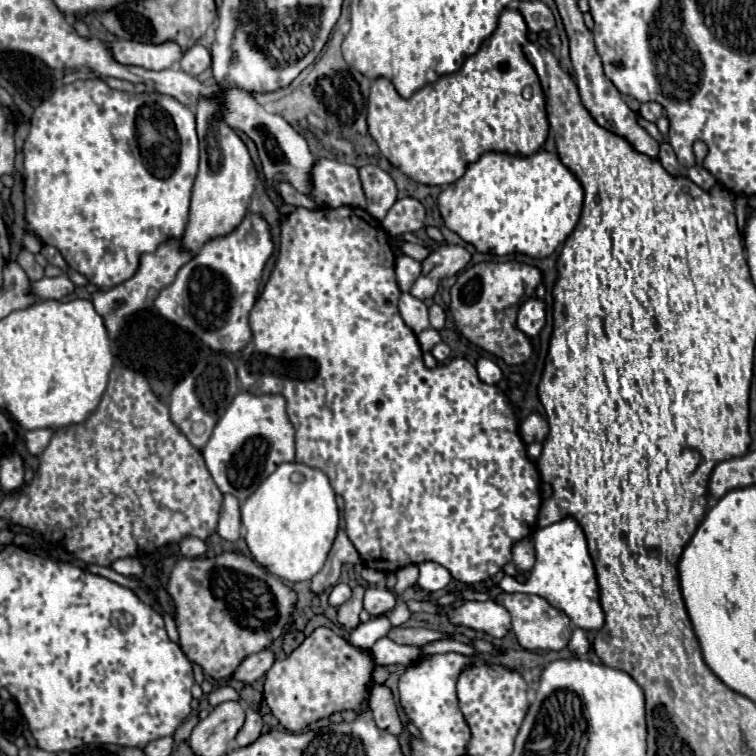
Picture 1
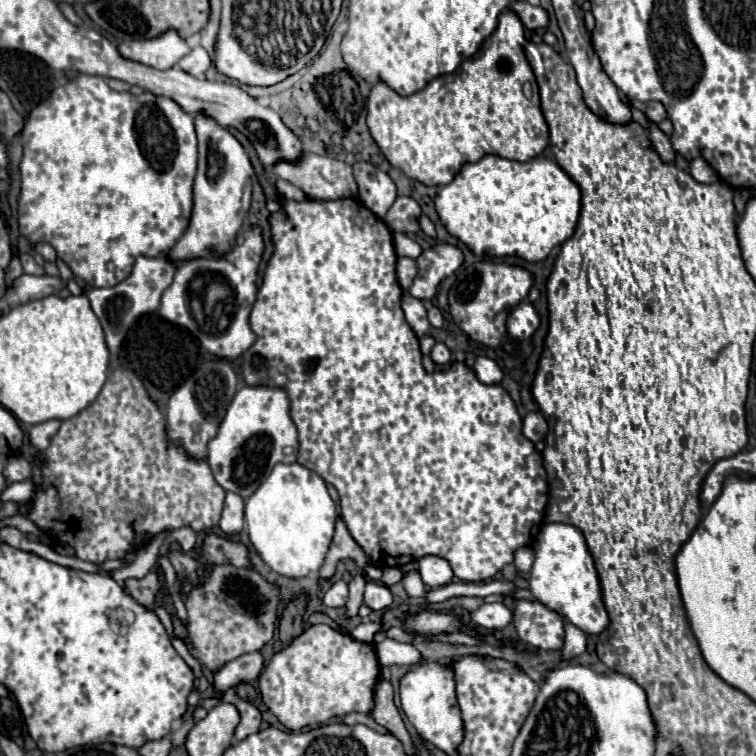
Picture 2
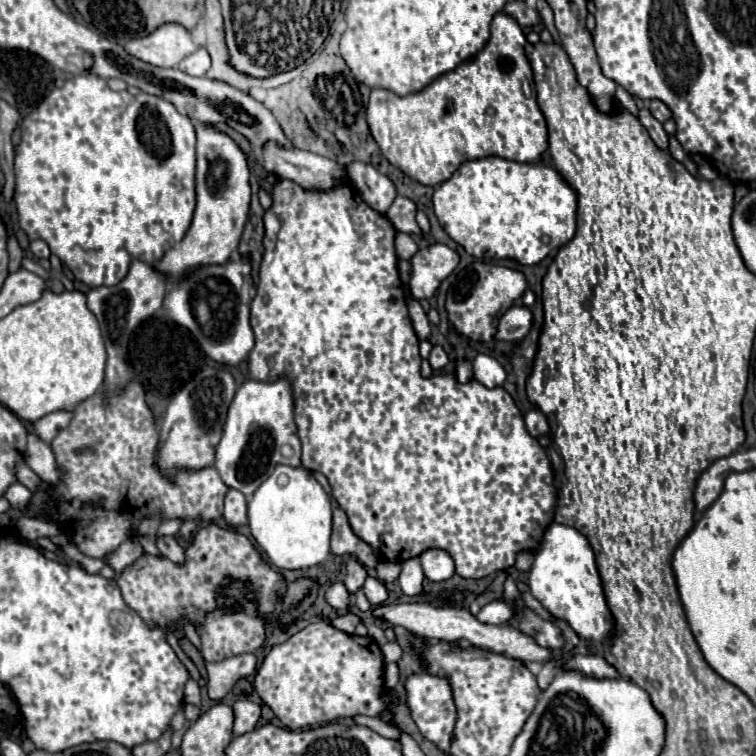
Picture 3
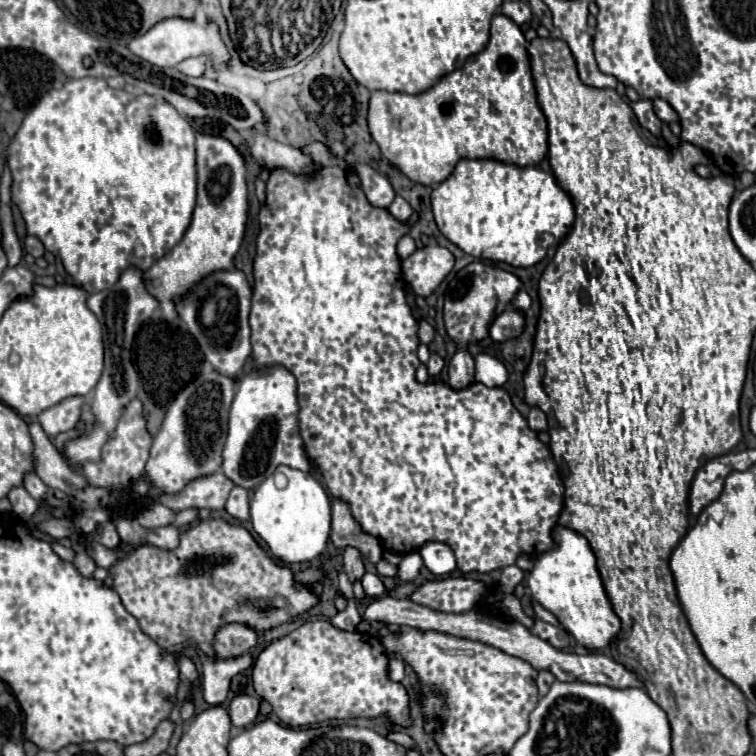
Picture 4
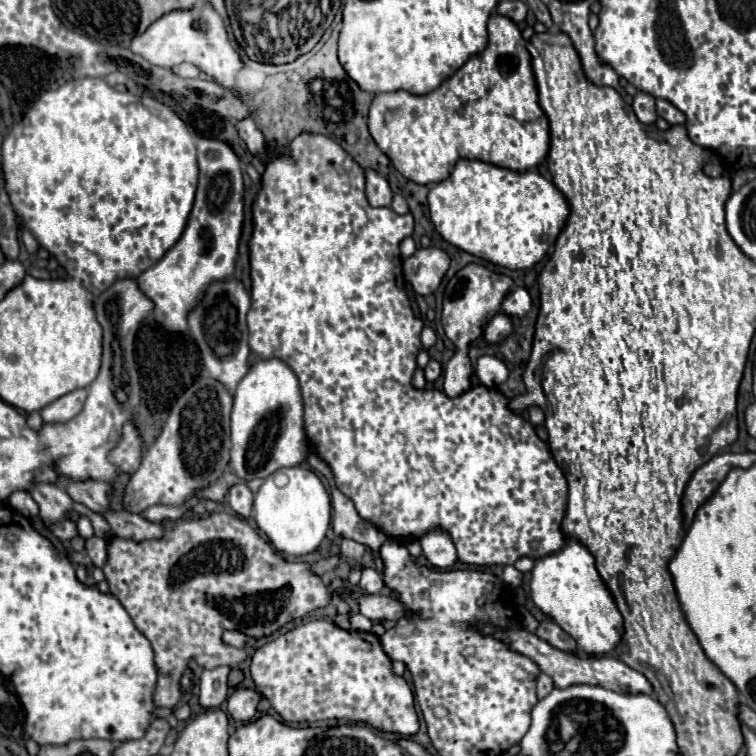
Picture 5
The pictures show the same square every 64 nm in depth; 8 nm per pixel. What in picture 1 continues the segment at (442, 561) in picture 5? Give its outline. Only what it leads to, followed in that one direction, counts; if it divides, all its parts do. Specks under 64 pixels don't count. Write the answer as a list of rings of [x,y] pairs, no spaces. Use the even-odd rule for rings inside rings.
[[[422,562],[420,564],[418,586],[424,592],[442,590],[450,580],[452,580],[452,576],[450,576],[450,572],[442,564],[438,564],[438,562]]]

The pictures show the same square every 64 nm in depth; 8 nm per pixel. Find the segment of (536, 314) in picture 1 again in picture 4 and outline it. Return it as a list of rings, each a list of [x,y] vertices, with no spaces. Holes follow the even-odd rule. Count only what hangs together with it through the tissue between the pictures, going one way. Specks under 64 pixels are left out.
[[[506,308],[500,316],[494,318],[494,324],[490,326],[490,338],[494,342],[504,342],[508,338],[516,338],[524,328],[524,318],[518,310]]]

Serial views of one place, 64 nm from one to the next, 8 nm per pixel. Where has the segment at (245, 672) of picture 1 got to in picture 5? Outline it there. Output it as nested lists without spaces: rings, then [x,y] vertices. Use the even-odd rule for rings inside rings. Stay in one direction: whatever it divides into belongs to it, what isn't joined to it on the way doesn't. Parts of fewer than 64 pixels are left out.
[[[218,666],[212,670],[204,670],[200,677],[200,694],[198,694],[198,702],[202,708],[210,710],[210,708],[218,708],[218,700],[226,700],[228,698],[228,666]]]

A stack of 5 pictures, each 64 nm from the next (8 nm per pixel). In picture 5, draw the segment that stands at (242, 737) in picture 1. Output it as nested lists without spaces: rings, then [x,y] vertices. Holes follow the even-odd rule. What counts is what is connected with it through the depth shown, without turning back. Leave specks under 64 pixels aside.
[[[236,688],[228,698],[228,712],[236,722],[248,722],[256,714],[260,694],[252,688]]]

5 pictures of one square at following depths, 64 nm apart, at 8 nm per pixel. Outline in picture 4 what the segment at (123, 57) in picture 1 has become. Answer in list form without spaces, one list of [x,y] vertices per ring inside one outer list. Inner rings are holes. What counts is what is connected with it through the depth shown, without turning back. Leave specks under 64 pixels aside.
[[[166,18],[166,20],[160,20],[158,24],[152,26],[152,30],[148,30],[144,36],[138,36],[130,42],[130,50],[156,64],[156,66],[166,66],[166,68],[174,68],[176,64],[180,64],[182,60],[186,58],[192,58],[192,56],[206,56],[208,58],[208,66],[212,68],[226,68],[228,66],[228,60],[230,60],[230,54],[220,38],[220,32],[218,32],[218,26],[214,22],[208,22],[208,24],[198,24],[194,20],[188,20],[188,18]]]

